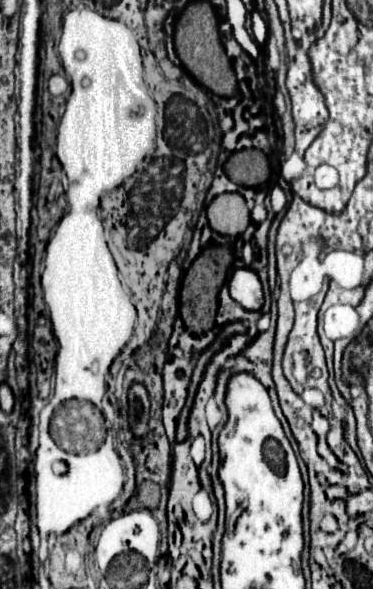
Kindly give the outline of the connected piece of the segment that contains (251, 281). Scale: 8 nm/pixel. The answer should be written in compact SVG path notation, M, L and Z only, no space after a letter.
M235 269L229 279L229 293L243 309L259 311L263 305L261 281L253 269Z

